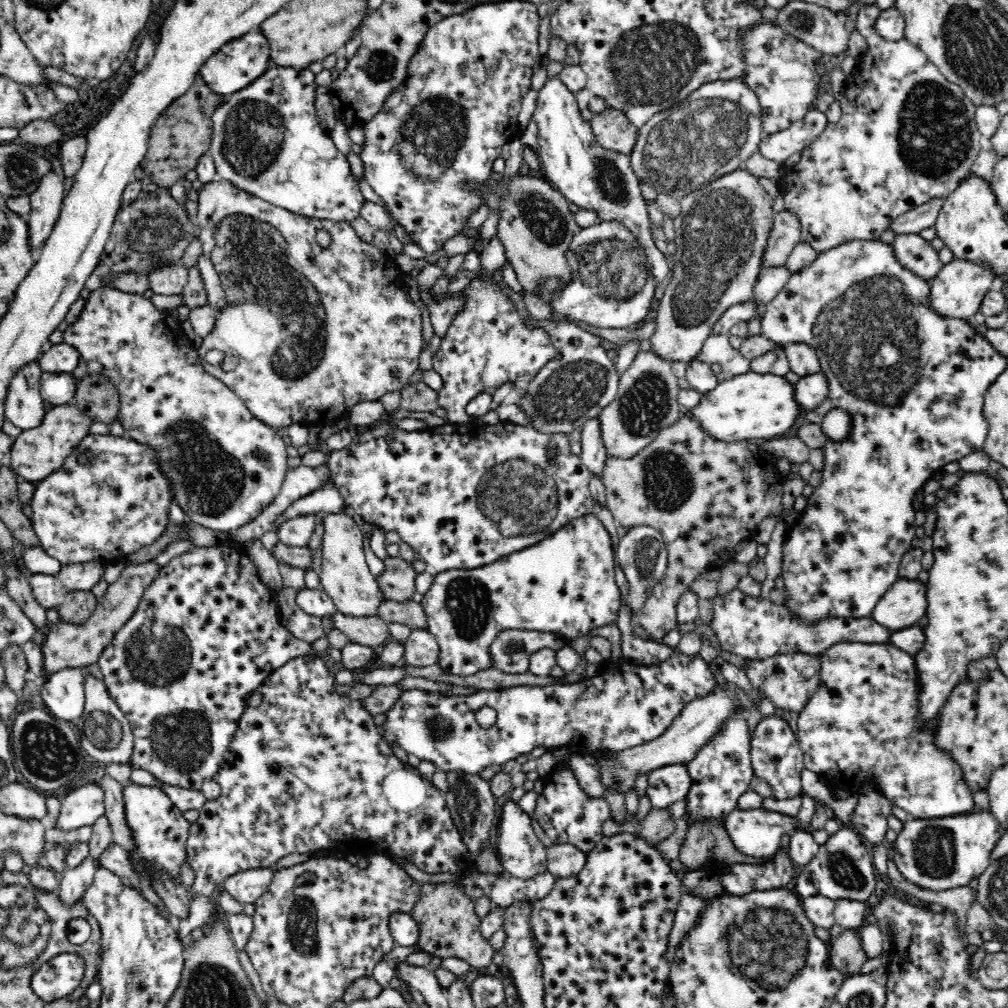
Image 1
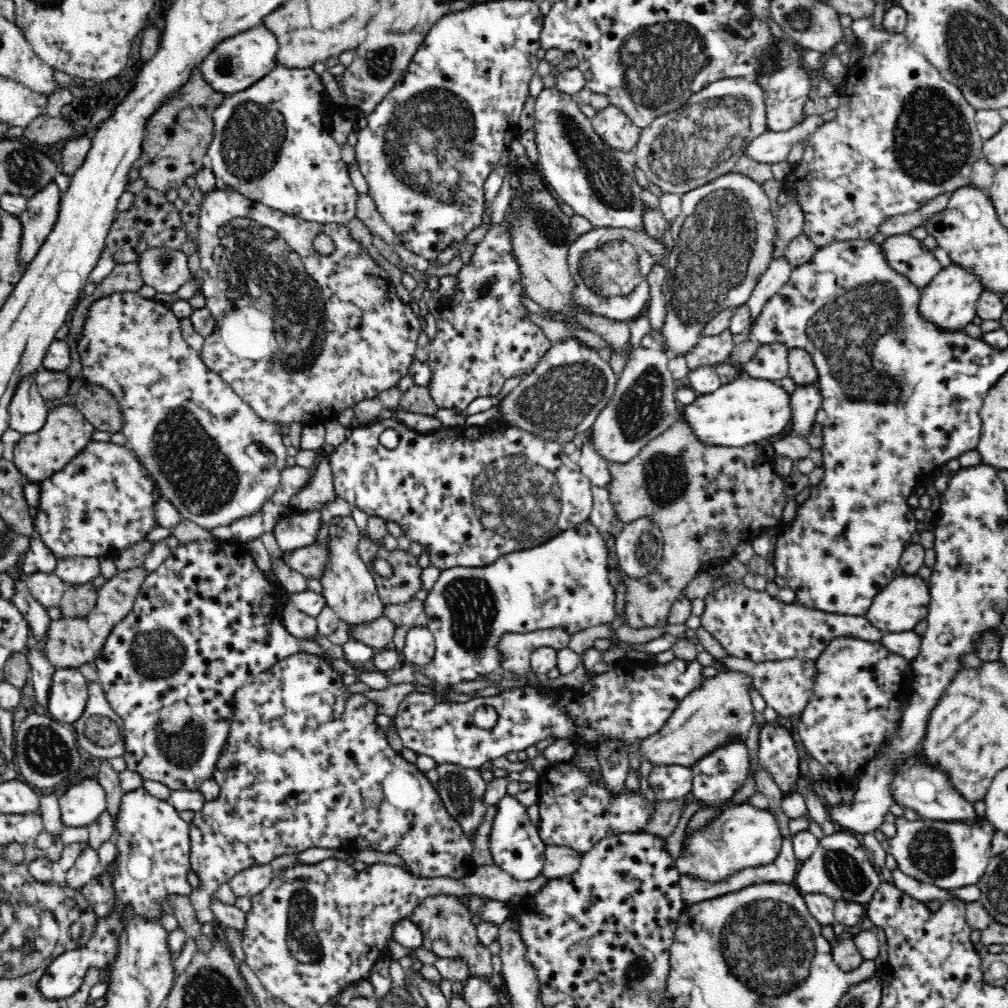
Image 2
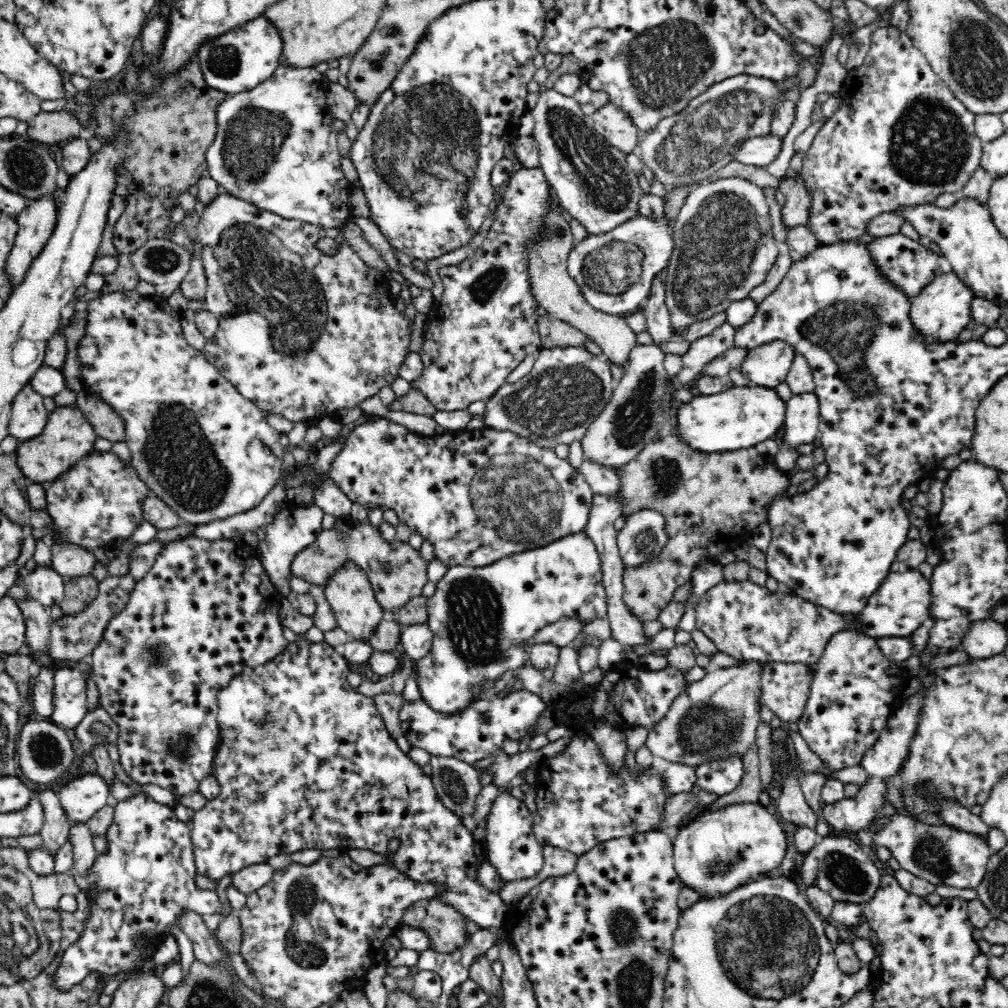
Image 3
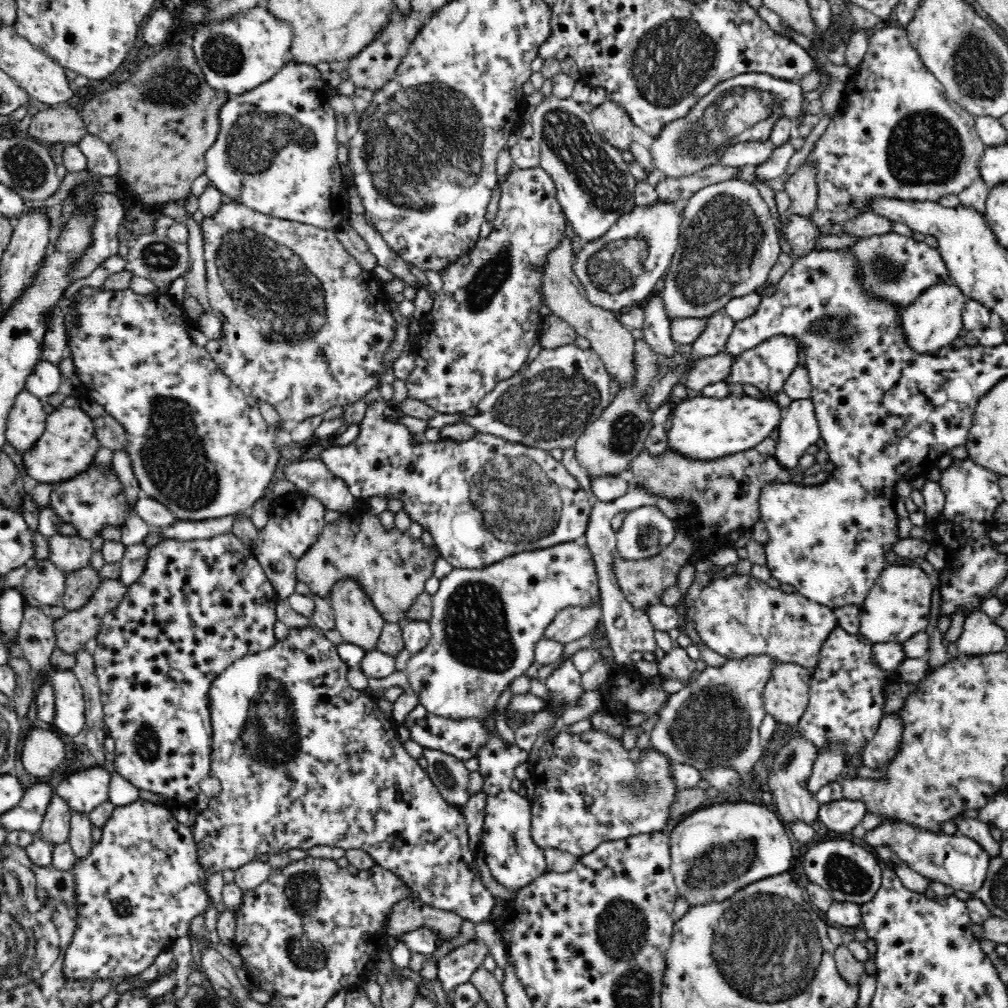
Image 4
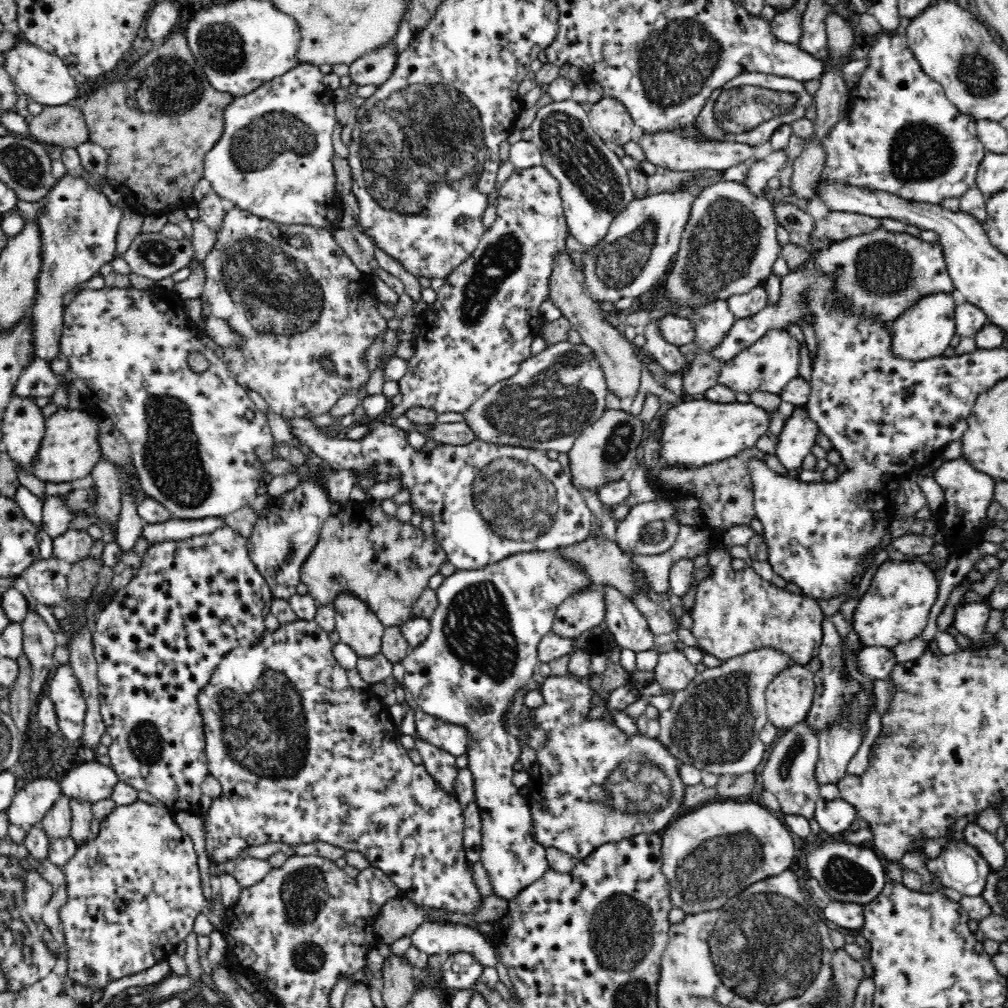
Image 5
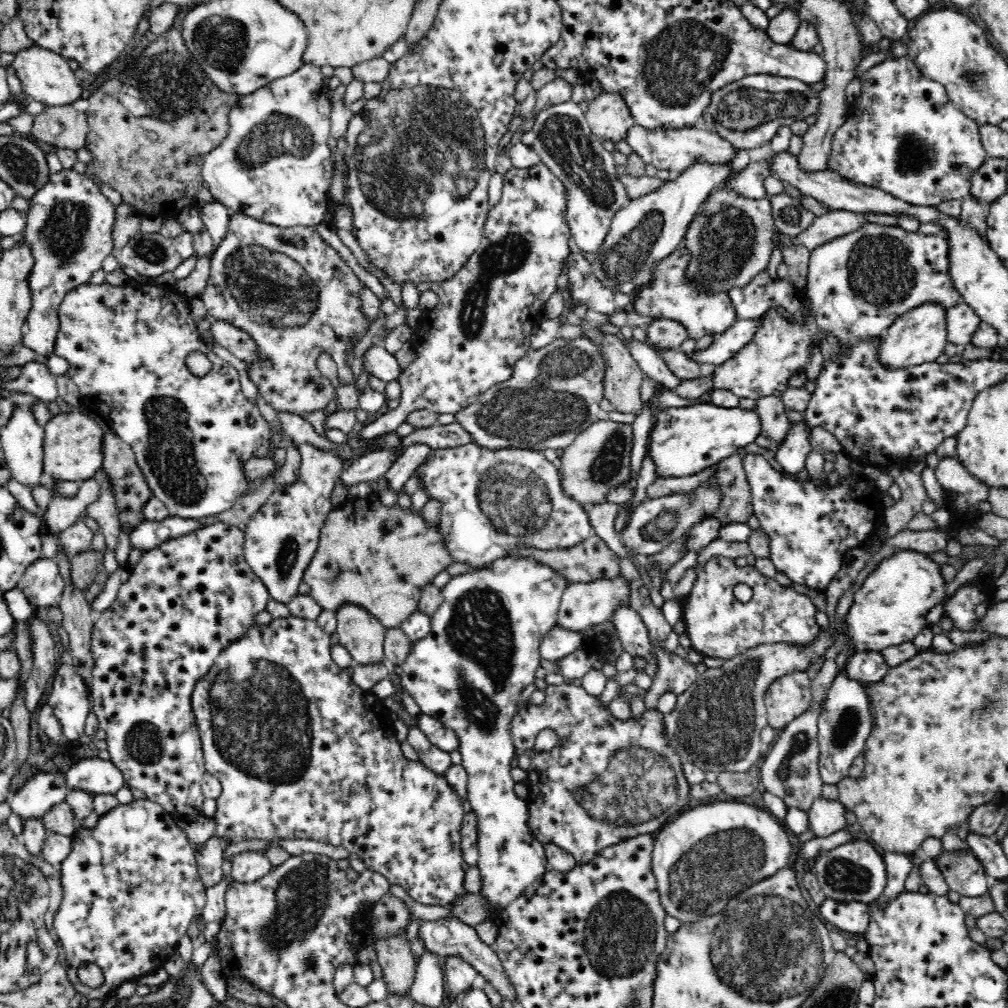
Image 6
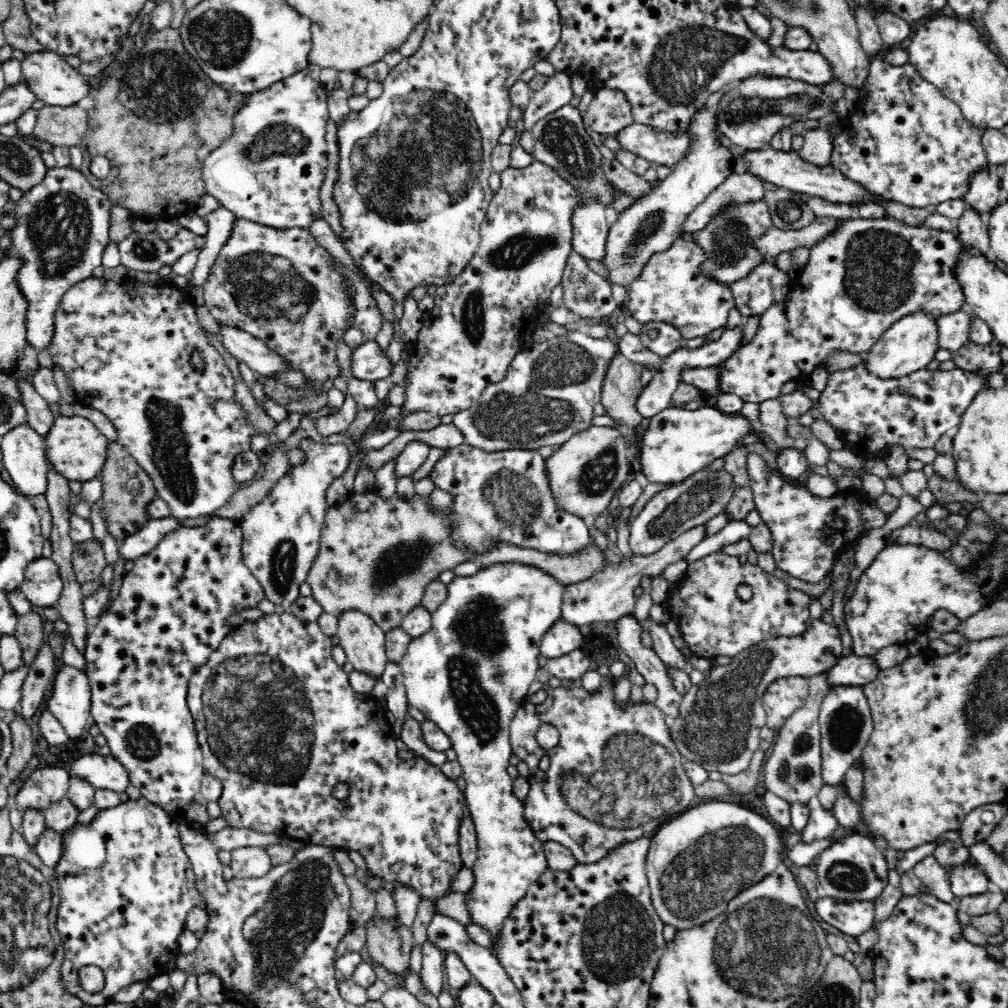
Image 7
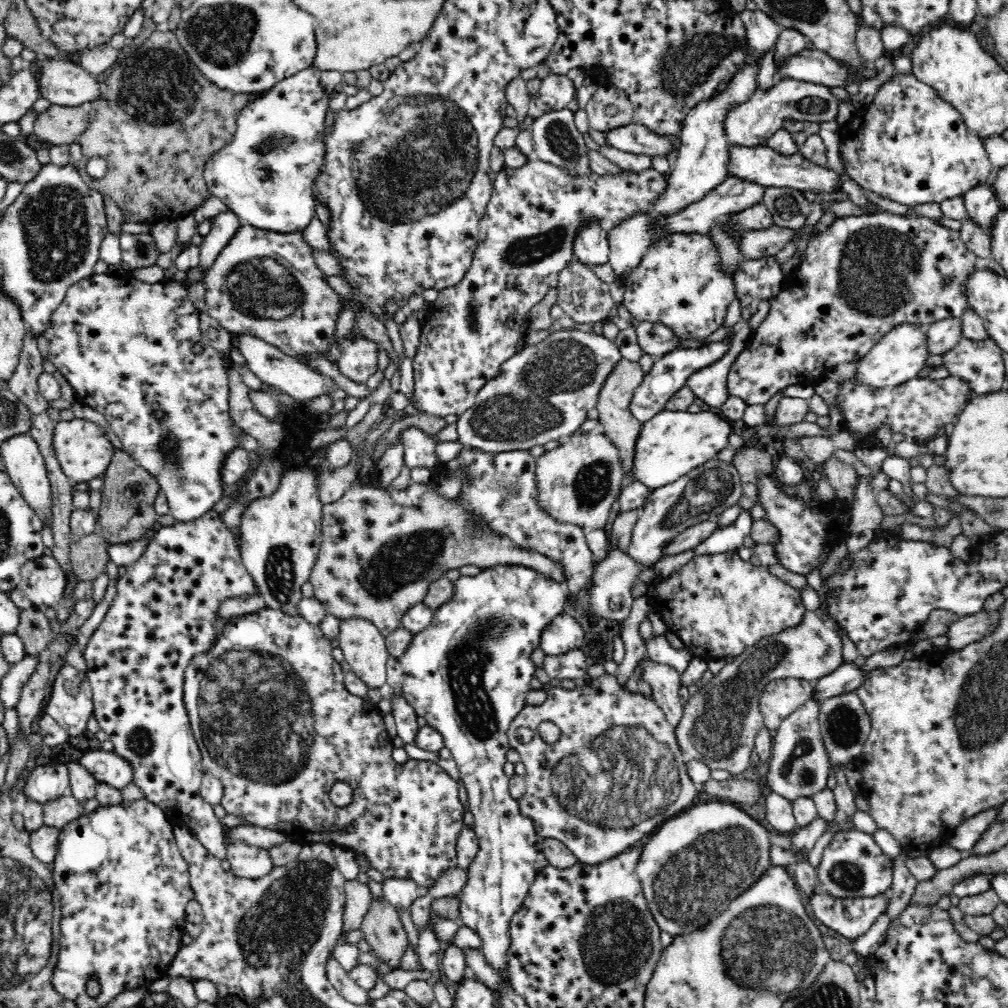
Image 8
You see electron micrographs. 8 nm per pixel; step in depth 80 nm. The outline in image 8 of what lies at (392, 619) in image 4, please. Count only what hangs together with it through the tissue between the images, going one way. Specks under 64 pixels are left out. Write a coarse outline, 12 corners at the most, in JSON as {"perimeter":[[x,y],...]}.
{"perimeter":[[358,477],[322,506],[309,576],[384,638],[452,568],[552,559],[492,530],[436,478]]}

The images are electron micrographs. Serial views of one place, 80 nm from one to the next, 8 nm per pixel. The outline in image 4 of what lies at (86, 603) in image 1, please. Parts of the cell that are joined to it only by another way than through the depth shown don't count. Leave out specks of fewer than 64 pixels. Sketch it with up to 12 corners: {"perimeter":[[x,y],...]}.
{"perimeter":[[82,566],[65,578],[63,607],[82,608],[101,585],[99,571]]}

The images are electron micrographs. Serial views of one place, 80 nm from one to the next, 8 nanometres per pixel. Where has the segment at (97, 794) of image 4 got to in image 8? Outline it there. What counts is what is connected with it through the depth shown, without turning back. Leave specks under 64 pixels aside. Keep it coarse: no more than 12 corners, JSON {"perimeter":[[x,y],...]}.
{"perimeter":[[90,751],[80,759],[97,782],[122,790],[133,768],[113,751]]}

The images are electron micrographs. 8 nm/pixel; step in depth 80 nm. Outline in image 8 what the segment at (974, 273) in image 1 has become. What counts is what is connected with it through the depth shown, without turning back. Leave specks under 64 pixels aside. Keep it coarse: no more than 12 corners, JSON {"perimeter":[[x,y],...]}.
{"perimeter":[[927,325],[892,328],[852,381],[892,388],[924,368]]}

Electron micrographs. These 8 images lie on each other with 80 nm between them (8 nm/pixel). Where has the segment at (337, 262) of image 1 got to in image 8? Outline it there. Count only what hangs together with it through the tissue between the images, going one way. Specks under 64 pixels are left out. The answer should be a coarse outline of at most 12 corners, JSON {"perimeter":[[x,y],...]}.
{"perimeter":[[242,225],[205,272],[208,314],[324,354],[340,295],[302,234]]}

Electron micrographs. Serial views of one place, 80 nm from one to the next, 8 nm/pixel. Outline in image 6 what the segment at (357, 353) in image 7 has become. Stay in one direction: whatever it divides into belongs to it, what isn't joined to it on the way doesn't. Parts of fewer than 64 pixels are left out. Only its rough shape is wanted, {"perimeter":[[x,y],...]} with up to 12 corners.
{"perimeter":[[381,343],[362,355],[362,372],[386,382],[400,376]]}

